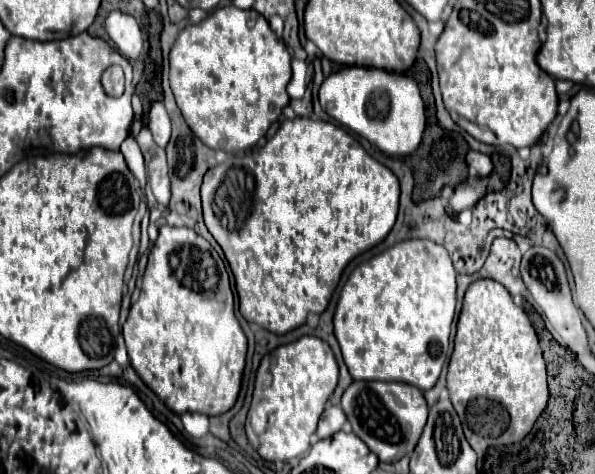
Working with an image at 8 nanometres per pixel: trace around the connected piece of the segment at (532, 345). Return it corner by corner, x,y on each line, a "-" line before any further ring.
480,279
466,289
446,379
466,441
480,457
488,447
510,445
526,437
544,411
548,385
538,337
524,309
514,305
498,281

